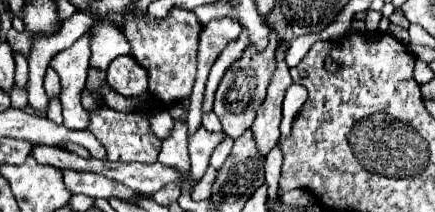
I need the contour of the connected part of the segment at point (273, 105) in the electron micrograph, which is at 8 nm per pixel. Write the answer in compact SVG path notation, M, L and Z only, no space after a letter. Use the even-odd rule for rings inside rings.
M277 54L277 68L273 74L273 80L267 88L267 98L257 110L257 118L251 126L257 150L261 156L267 156L269 150L279 142L279 124L281 124L281 106L285 98L285 90L291 86L289 66L285 64L285 54Z

